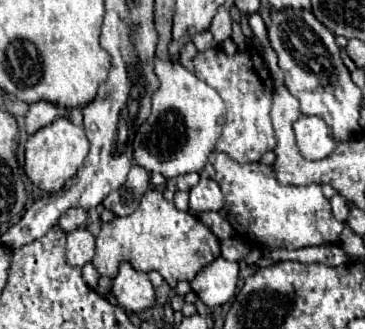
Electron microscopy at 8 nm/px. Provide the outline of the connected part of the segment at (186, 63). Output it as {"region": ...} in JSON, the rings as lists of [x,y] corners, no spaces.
{"region":[[[186,43],[186,45],[182,47],[180,55],[178,55],[178,63],[190,71],[190,69],[192,69],[192,59],[194,59],[196,53],[198,53],[198,49],[194,47],[194,43]]]}

